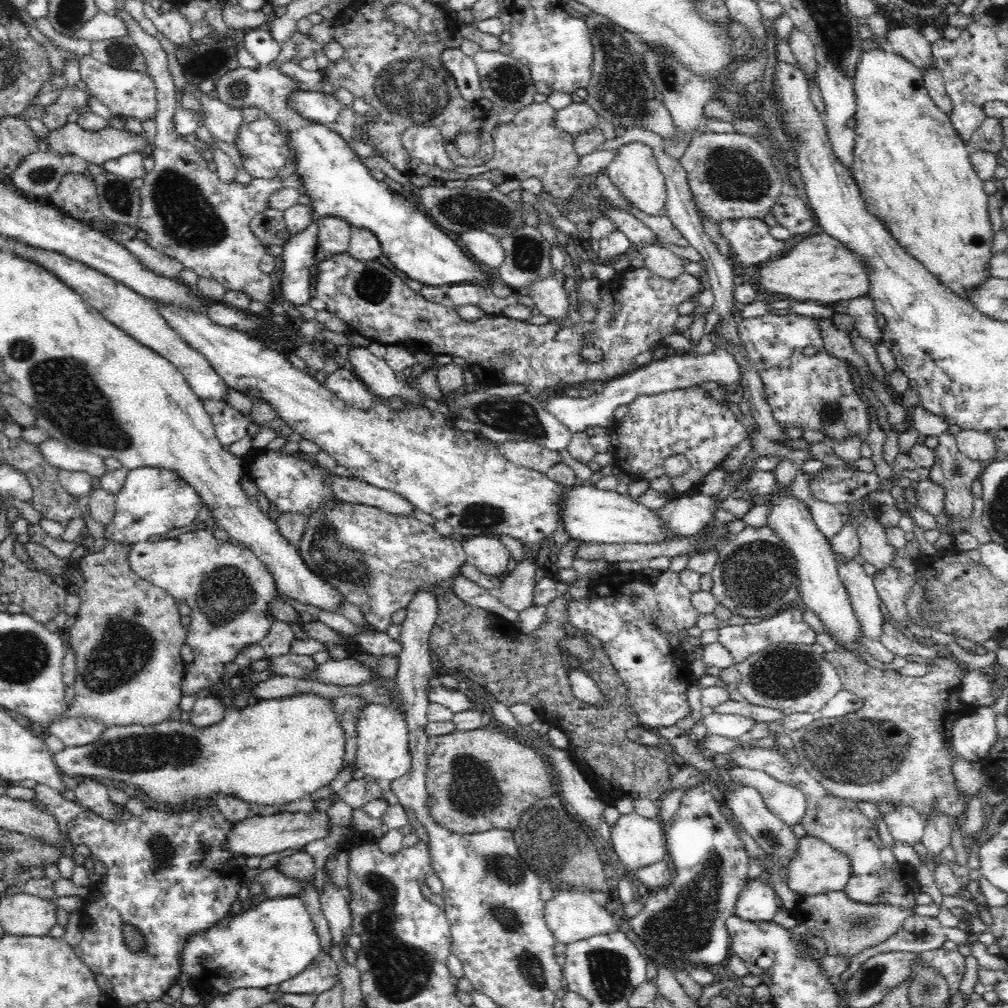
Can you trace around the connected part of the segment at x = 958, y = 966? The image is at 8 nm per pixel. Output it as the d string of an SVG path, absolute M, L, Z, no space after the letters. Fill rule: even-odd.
M939 948L923 952L920 957L922 965L934 965L936 969L942 971L950 986L951 996L954 996L960 988L960 980L964 978L964 972L966 972L965 956L957 950Z

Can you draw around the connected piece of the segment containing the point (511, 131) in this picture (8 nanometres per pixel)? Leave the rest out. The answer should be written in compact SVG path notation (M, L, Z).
M546 102L524 106L517 111L511 122L499 123L491 132L494 139L492 160L482 166L464 165L459 171L471 178L496 168L506 176L514 176L518 180L536 176L544 182L542 194L552 198L562 198L562 200L566 198L568 202L574 200L576 190L580 188L580 180L572 180L570 174L579 170L582 157L575 150L575 136L563 131L563 128L557 124L558 114L556 108Z

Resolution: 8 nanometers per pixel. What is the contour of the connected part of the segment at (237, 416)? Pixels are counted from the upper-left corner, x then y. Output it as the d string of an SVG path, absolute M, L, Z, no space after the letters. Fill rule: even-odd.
M202 399L201 404L215 426L215 435L220 444L230 445L248 434L246 428L250 419L246 413L242 414L224 400Z

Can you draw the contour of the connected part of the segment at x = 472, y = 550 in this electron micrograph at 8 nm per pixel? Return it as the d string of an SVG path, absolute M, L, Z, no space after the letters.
M473 535L462 539L462 546L467 563L483 574L500 578L509 574L510 551L498 536Z

